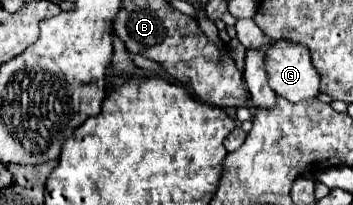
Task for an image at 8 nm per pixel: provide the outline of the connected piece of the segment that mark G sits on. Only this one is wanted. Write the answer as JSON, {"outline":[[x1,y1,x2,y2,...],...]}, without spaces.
{"outline":[[286,39,276,41,268,51,268,81,270,87,292,103,316,99,320,93,320,73,314,67,304,45]]}

